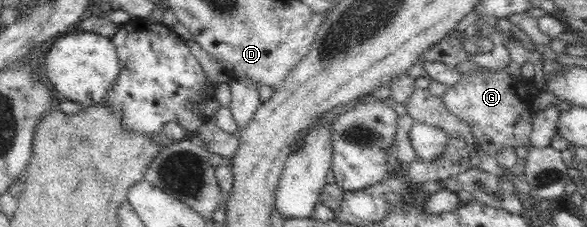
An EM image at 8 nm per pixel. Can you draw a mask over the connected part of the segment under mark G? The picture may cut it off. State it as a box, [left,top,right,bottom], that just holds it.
[441,64,537,157]

